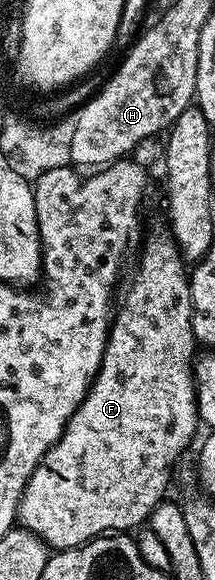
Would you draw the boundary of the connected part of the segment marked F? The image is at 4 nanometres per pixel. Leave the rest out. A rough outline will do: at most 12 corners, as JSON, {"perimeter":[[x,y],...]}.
{"perimeter":[[149,234],[97,376],[35,467],[53,551],[166,500],[197,433],[193,304]]}

